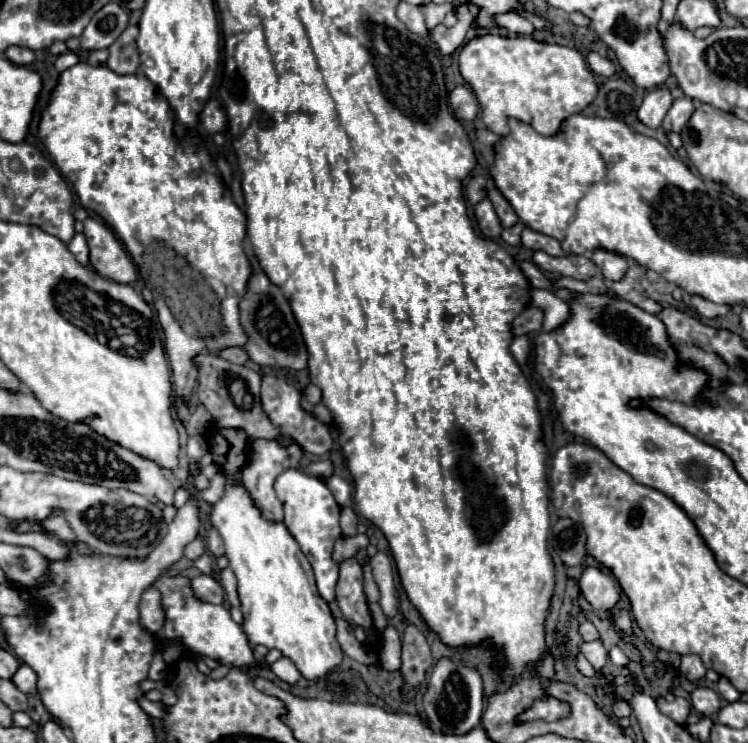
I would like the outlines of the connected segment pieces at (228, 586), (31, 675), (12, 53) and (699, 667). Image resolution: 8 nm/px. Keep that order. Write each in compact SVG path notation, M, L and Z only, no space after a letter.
M229 567L219 573L219 583L221 583L221 587L223 587L225 593L227 593L229 605L239 607L239 599L237 599L237 579L235 579L235 573L233 573Z
M21 665L15 675L11 677L11 681L23 691L23 693L35 693L35 671L29 669L27 665Z
M9 47L5 51L5 57L17 65L29 65L35 59L35 53L31 49L25 49L25 47Z
M683 655L679 671L681 671L681 675L685 675L689 681L697 681L697 679L705 677L705 673L707 673L703 661L701 661L697 655Z

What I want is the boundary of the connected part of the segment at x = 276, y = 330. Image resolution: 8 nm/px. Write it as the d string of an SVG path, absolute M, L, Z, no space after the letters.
M251 259L251 265L255 267L255 273L249 279L247 295L241 301L241 325L249 337L249 345L245 345L245 351L257 365L269 365L269 367L277 365L295 371L307 369L309 353L301 337L301 329L295 321L295 315L289 307L289 301L283 297L281 289L277 289L277 285L273 285L265 277L265 273L259 271L255 259Z

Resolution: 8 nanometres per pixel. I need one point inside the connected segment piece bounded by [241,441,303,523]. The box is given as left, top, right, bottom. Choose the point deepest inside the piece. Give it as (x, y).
(265, 460)

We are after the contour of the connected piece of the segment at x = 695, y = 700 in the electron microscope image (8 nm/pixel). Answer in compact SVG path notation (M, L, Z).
M697 687L691 693L691 705L693 705L693 709L697 713L701 713L705 717L711 717L711 715L715 715L721 709L721 699L719 699L719 695L713 689Z

